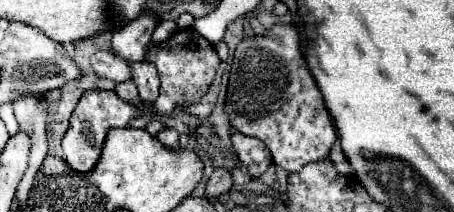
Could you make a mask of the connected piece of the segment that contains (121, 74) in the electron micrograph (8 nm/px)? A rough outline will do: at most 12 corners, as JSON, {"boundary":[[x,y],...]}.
{"boundary":[[98,51],[92,69],[114,83],[130,81],[130,65],[112,53]]}

